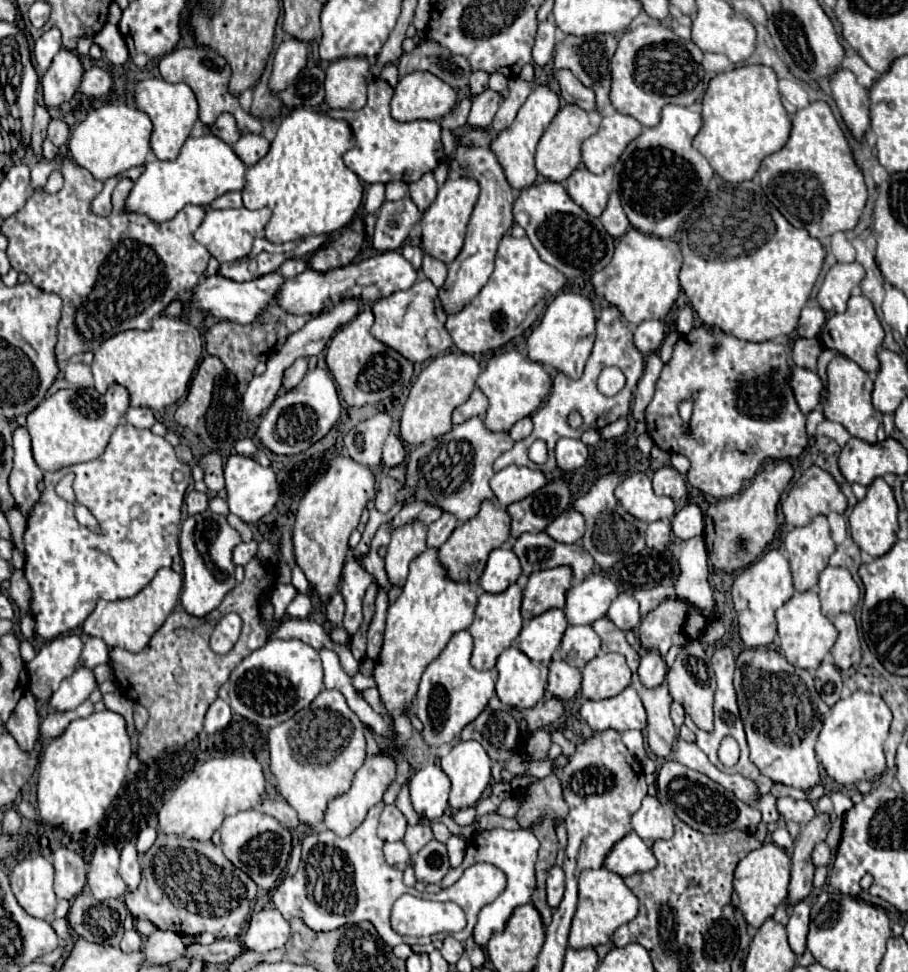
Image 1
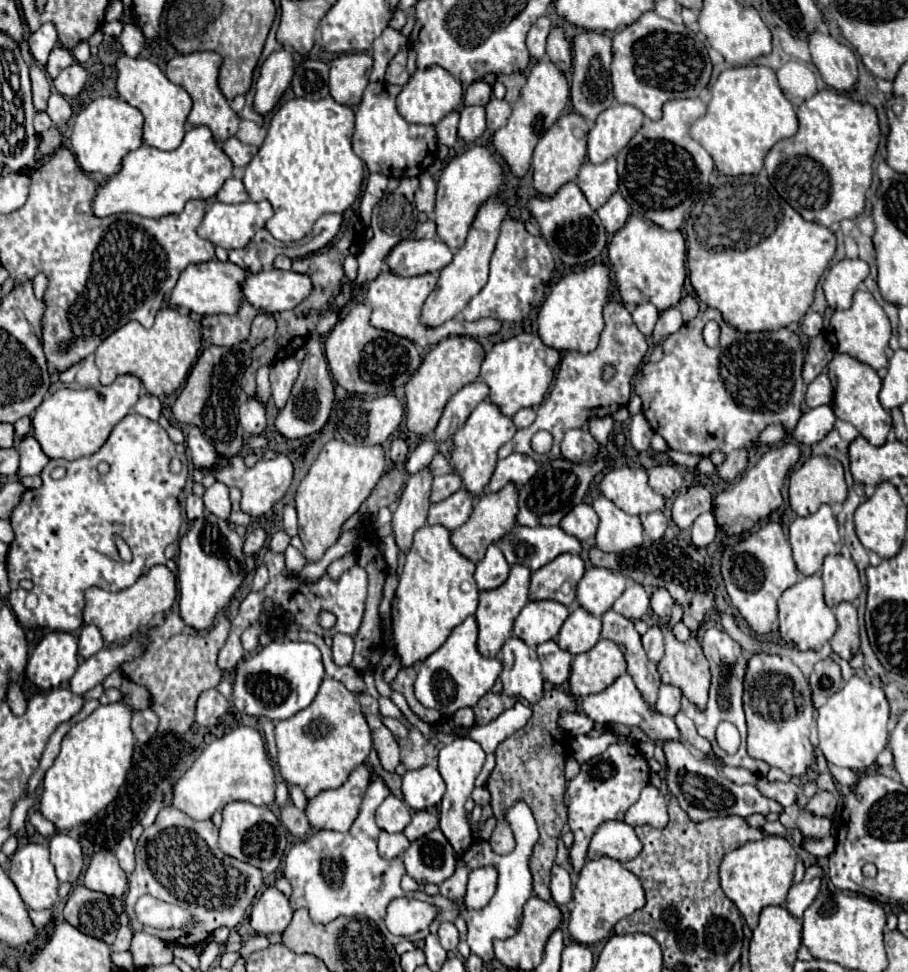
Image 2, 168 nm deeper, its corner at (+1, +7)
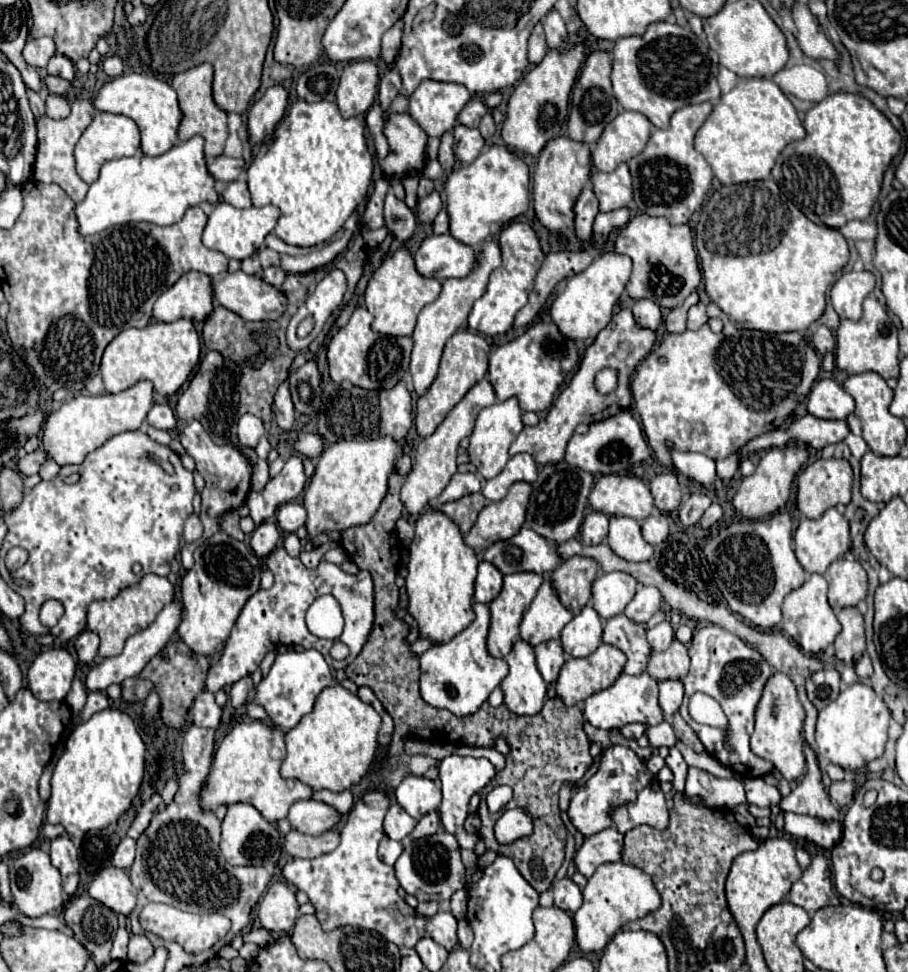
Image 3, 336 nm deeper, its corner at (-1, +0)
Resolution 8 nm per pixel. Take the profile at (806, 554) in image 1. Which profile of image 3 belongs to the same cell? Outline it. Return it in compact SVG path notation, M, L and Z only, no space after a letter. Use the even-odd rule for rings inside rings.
M828 509L818 519L802 519L796 533L794 533L794 551L800 561L800 565L810 573L824 573L832 561L836 561L840 555L844 555L850 549L850 525L846 517L836 509Z

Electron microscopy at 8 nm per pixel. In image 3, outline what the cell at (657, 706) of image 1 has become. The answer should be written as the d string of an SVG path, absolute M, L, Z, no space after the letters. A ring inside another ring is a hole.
M616 615L604 623L604 643L616 645L626 655L626 673L640 675L646 671L650 645L646 641L644 625L630 621L626 615Z

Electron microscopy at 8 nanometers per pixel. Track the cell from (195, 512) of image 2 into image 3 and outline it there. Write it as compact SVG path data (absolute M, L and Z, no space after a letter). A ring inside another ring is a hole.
M192 515L186 521L186 525L184 525L184 541L186 543L192 543L192 541L196 541L200 537L202 537L202 523L200 523L198 515Z

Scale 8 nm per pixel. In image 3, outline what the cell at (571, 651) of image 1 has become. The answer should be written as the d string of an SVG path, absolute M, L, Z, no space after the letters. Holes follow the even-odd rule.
M586 605L562 629L562 649L568 657L588 657L602 645L602 621L592 605Z

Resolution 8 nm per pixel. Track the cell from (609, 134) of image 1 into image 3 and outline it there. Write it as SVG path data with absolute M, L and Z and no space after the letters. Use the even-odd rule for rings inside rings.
M622 111L606 125L602 137L592 147L594 167L598 171L614 171L620 163L642 153L650 133L652 125L642 113Z

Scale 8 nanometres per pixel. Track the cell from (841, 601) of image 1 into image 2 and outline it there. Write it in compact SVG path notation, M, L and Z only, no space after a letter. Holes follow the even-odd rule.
M840 554L824 558L822 580L824 598L830 608L836 608L840 602L852 602L862 592L856 564L852 562L852 558L844 558Z

